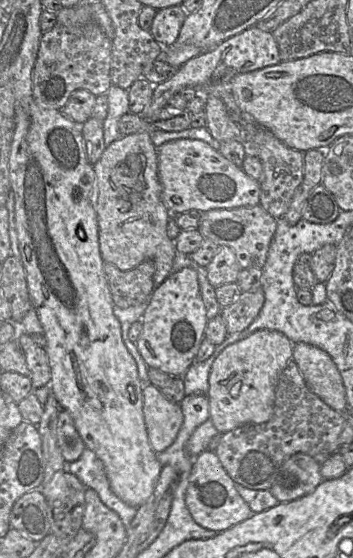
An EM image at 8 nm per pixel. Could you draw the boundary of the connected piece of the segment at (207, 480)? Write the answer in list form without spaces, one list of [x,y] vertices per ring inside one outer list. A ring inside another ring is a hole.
[[[206,449],[194,457],[185,501],[193,519],[200,526],[223,532],[255,514],[238,493],[236,483],[228,475],[214,451]]]

